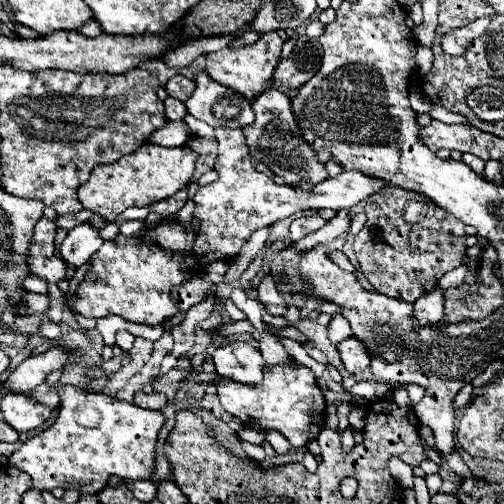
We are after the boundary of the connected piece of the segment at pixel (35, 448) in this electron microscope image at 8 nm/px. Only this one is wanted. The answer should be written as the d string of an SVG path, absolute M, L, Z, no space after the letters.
M74 386L60 388L60 414L52 428L26 440L8 464L26 472L38 490L76 490L98 494L110 476L126 480L152 480L156 462L156 440L166 416L144 410L102 392L86 392Z

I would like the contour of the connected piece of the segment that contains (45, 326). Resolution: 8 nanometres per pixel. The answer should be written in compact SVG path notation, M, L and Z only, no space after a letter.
M42 322L40 328L38 328L38 334L40 334L42 338L56 340L56 338L60 338L60 326L54 324L54 322Z

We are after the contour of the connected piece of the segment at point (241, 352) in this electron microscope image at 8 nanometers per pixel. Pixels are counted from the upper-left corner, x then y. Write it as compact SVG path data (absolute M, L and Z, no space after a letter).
M232 342L222 346L212 356L216 372L240 384L260 384L264 380L264 360L260 350L248 342Z

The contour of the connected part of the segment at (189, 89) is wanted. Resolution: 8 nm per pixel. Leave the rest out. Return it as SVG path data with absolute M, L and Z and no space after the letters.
M182 74L170 78L168 84L166 84L168 96L172 96L172 98L176 98L180 102L186 102L192 96L194 88L196 88L196 82L190 80L190 78L186 78L186 76L182 76Z

